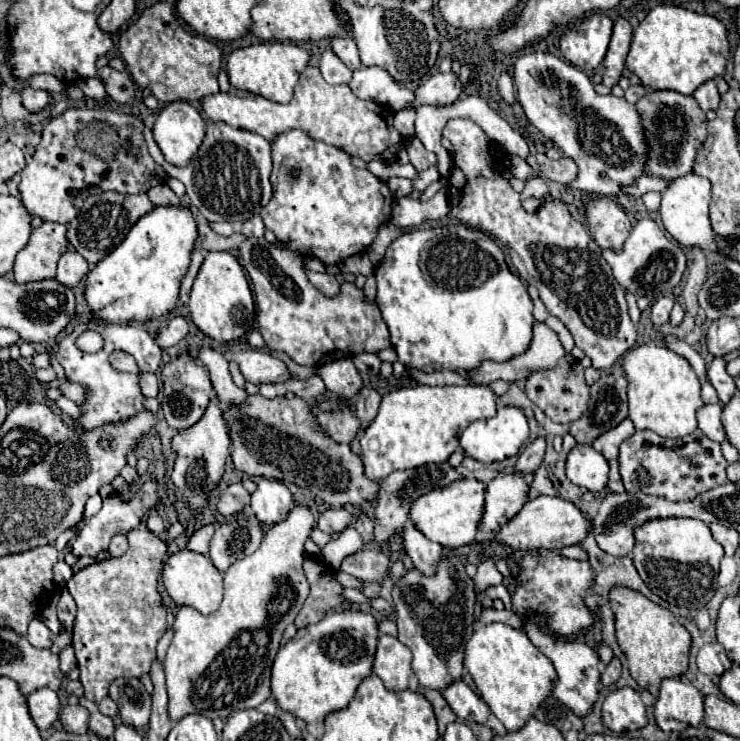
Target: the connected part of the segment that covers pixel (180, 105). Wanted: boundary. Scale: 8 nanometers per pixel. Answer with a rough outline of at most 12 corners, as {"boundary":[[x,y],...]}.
{"boundary":[[172,102],[154,122],[166,162],[184,166],[204,140],[206,120]]}

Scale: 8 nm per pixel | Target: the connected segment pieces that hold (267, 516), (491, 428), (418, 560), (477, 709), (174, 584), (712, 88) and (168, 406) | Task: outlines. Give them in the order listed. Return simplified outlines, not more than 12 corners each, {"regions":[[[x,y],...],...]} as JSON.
{"regions":[[[258,478],[252,510],[262,524],[276,524],[294,506],[280,480]],[[500,406],[472,422],[460,446],[478,462],[516,456],[528,440],[524,412]],[[416,526],[404,530],[404,548],[420,574],[436,574],[440,544]],[[454,682],[442,696],[456,716],[486,724],[488,704],[464,682]],[[192,550],[174,552],[162,582],[178,606],[212,614],[222,572]],[[714,80],[704,82],[692,96],[704,112],[718,108]],[[190,352],[162,366],[160,404],[170,428],[200,420],[214,394]]]}

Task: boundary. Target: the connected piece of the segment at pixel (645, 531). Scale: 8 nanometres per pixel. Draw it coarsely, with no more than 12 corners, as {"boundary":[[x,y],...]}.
{"boundary":[[702,520],[634,528],[636,570],[668,604],[714,596],[724,550]]}

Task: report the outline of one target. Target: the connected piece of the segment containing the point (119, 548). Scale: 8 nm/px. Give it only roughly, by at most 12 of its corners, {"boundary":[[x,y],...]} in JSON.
{"boundary":[[116,534],[108,548],[110,556],[122,556],[128,550],[124,534]]}

